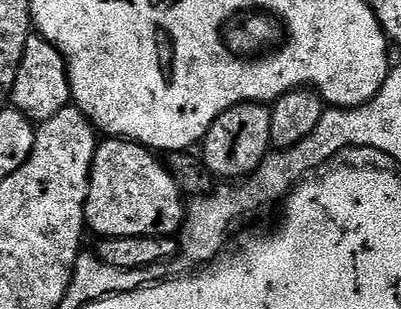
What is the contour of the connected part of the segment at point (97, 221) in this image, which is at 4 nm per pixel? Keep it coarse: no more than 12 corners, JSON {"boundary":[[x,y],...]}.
{"boundary":[[97,146],[84,221],[100,239],[172,237],[185,196],[149,148]]}

